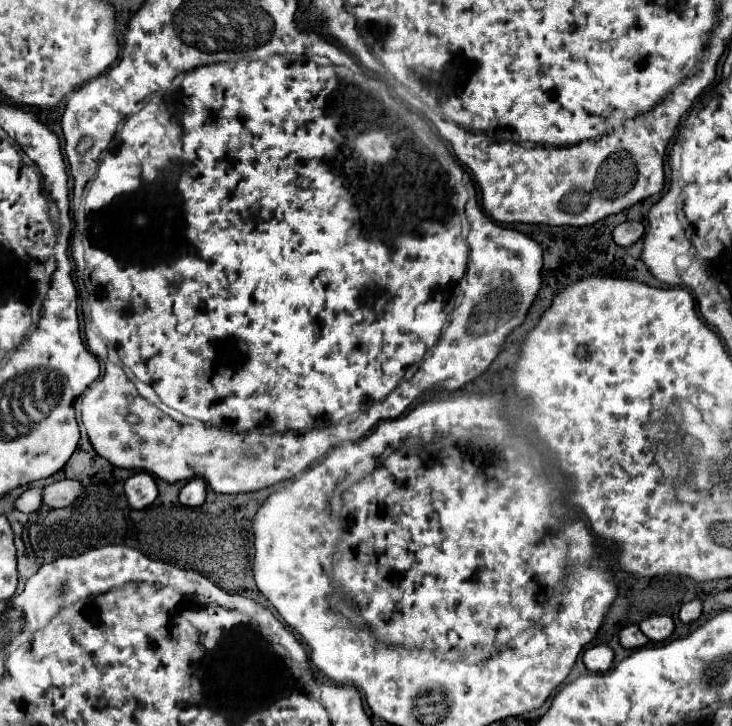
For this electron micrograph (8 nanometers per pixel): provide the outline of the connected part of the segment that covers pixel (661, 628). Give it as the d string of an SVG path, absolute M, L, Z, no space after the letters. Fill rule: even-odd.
M649 616L639 626L645 632L645 636L649 636L649 640L653 640L653 642L667 640L675 628L673 620L669 616Z

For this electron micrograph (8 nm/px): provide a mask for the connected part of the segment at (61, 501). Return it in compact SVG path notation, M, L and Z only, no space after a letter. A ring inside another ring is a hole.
M59 480L55 484L49 484L41 490L43 504L51 508L65 508L77 500L81 492L81 482L77 480Z

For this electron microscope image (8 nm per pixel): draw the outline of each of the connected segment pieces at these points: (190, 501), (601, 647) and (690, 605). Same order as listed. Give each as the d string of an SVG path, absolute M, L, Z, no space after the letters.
M193 478L189 480L181 492L179 492L179 502L183 506L191 506L191 508L197 508L197 506L203 506L205 504L205 498L207 498L207 484L205 480L201 478Z
M597 644L583 654L583 662L591 672L607 672L613 664L613 650L605 644Z
M701 600L687 602L687 604L681 608L681 612L679 612L679 618L681 618L681 622L685 622L685 624L691 624L691 622L695 622L695 620L701 616L701 608L703 608Z

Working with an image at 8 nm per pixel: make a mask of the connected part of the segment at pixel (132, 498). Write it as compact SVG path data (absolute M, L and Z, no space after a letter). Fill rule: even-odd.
M137 472L125 482L125 496L135 510L143 510L153 504L157 498L157 484L151 474L147 472Z

